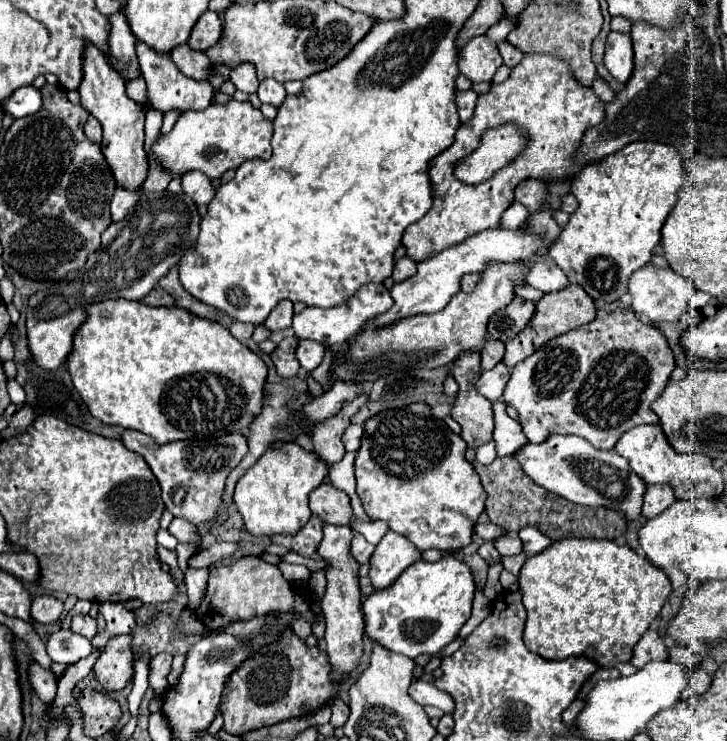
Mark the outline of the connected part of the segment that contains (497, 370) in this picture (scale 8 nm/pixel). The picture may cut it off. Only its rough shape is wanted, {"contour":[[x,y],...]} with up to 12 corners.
{"contour":[[498,362],[480,374],[476,392],[494,402],[502,396],[510,368]]}

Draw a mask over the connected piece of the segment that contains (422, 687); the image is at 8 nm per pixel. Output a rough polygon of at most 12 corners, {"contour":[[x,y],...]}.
{"contour":[[412,682],[408,694],[420,706],[430,704],[452,714],[454,700],[434,684]]}

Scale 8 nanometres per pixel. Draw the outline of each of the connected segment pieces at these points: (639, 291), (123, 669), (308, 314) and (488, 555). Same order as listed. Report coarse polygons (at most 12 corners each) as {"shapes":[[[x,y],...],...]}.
{"shapes":[[[670,268],[630,276],[632,308],[652,324],[678,322],[696,288]],[[114,636],[94,664],[106,692],[132,680],[130,636]],[[366,284],[340,306],[304,308],[292,328],[302,340],[344,344],[394,300]],[[484,542],[478,554],[488,566],[502,560],[492,542]]]}

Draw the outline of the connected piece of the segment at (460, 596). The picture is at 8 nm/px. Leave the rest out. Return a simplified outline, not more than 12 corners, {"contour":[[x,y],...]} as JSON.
{"contour":[[454,554],[418,560],[362,604],[366,636],[438,654],[476,582]]}

